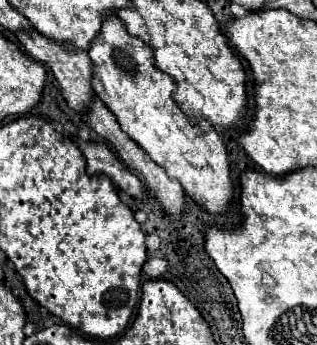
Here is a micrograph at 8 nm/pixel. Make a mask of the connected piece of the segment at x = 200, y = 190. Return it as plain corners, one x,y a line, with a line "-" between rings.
109,17
97,35
97,41
93,41
89,57
95,67
93,89
117,117
121,129
133,137
171,179
177,179
199,207
213,215
225,215
233,199
227,149
209,123
193,123
171,99
175,83
169,75
155,71
151,51
125,29
125,23
121,23
119,17

